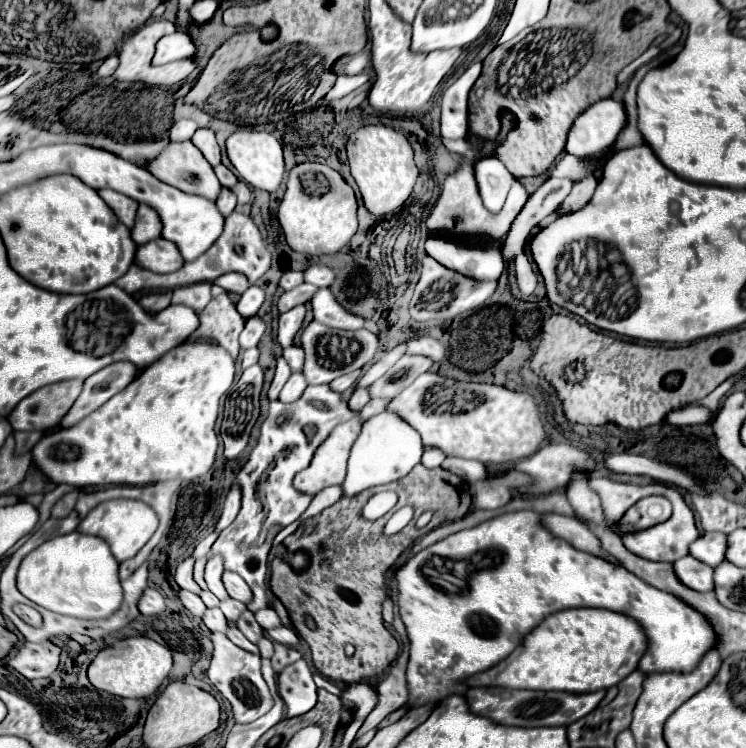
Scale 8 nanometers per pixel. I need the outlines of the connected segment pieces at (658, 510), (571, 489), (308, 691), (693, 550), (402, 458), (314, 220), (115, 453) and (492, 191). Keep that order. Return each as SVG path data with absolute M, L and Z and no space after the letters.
M664 496L644 498L644 500L638 502L638 510L630 510L630 514L624 514L618 528L622 532L644 530L648 526L664 522L670 516L670 510L672 510L672 506Z
M578 470L572 472L572 478L568 480L566 488L564 488L568 502L572 504L572 508L576 510L576 514L584 520L592 520L600 526L606 526L604 522L604 514L600 508L600 498L598 494L590 488L590 474L586 470Z
M304 658L286 666L278 674L278 694L286 704L286 718L300 716L312 710L318 702L318 688L314 676Z
M706 532L690 544L690 554L694 558L700 558L702 562L708 562L710 566L718 566L726 560L726 538L728 536L720 532Z
M382 412L372 416L362 424L360 436L352 446L348 460L348 476L342 482L344 496L356 496L366 488L390 484L404 478L420 462L422 450L424 448L420 434L412 426L402 422L402 418L396 412Z
M304 162L296 164L286 182L286 194L278 208L278 222L284 230L286 242L296 252L308 256L340 252L358 230L358 202L354 190L346 180L326 164Z
M184 342L164 358L142 370L132 384L112 396L104 406L70 428L44 434L32 448L32 464L54 484L72 486L108 486L108 484L152 484L176 480L180 486L208 474L216 460L218 436L214 432L218 404L234 380L234 360L230 354L210 342Z
M488 156L476 164L476 180L484 206L490 212L498 212L512 186L512 174L508 168L498 158Z

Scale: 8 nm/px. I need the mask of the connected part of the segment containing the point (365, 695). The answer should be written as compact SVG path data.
M360 682L348 684L342 690L342 702L346 704L346 708L352 710L354 716L360 716L360 718L366 718L378 704L378 700L374 700L374 694L370 692L370 686Z

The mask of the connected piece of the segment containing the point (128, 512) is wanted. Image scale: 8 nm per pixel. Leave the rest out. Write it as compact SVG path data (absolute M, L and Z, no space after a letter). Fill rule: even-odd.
M108 500L98 504L78 526L78 532L82 534L92 534L92 536L100 536L110 544L112 554L116 556L118 562L130 560L134 558L140 548L152 538L152 534L158 530L158 516L156 512L144 504L142 500Z

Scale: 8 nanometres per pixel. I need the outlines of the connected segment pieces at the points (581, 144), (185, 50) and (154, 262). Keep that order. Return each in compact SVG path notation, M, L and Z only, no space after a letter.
M606 98L582 112L566 142L566 152L580 158L600 158L614 144L626 124L626 110L620 102Z
M174 32L174 34L164 36L164 38L158 40L156 54L154 54L152 62L156 66L162 66L162 64L182 60L182 58L188 58L188 56L194 56L194 54L196 54L196 46L192 44L190 36Z
M158 238L138 248L136 264L158 274L170 274L180 270L180 266L184 266L186 262L184 262L184 256L176 250L176 244L164 238Z

